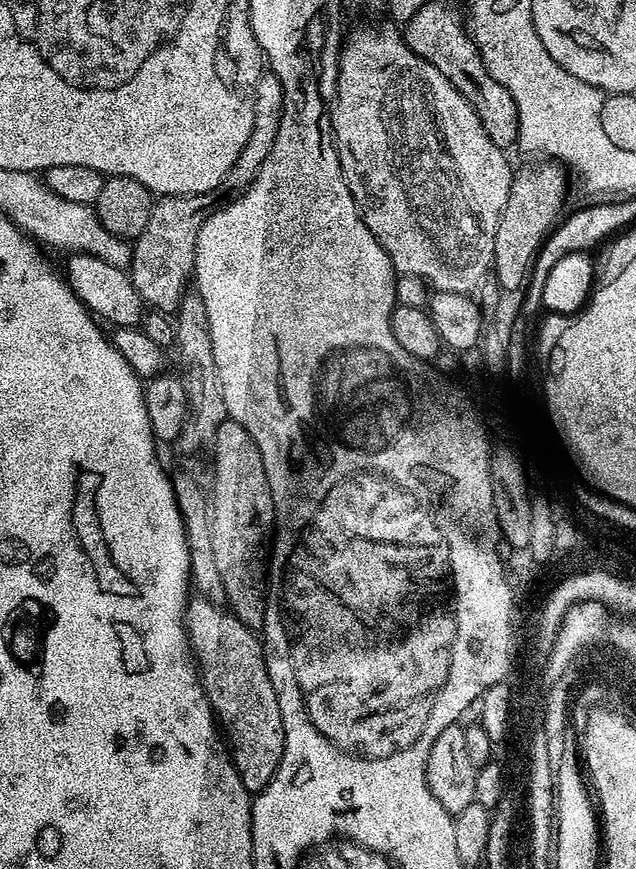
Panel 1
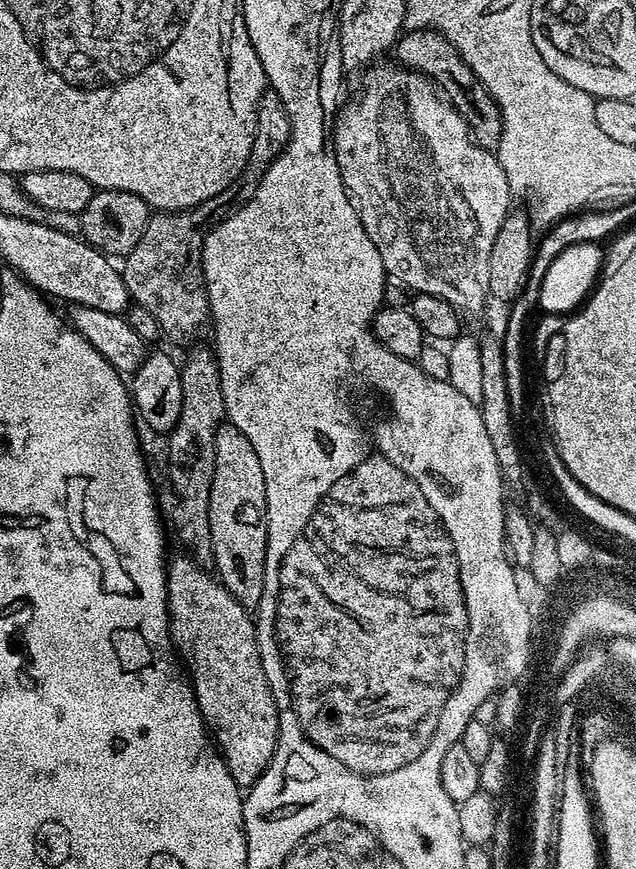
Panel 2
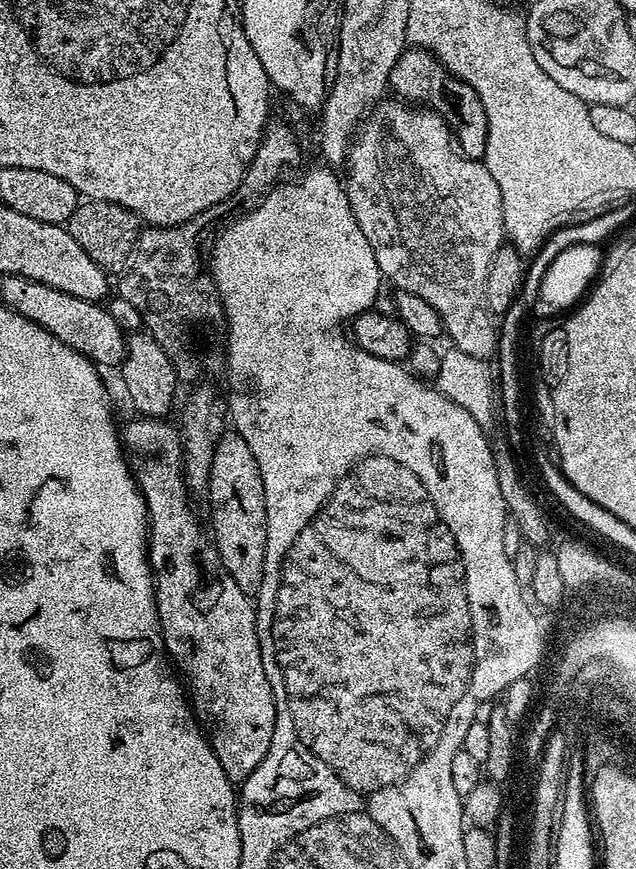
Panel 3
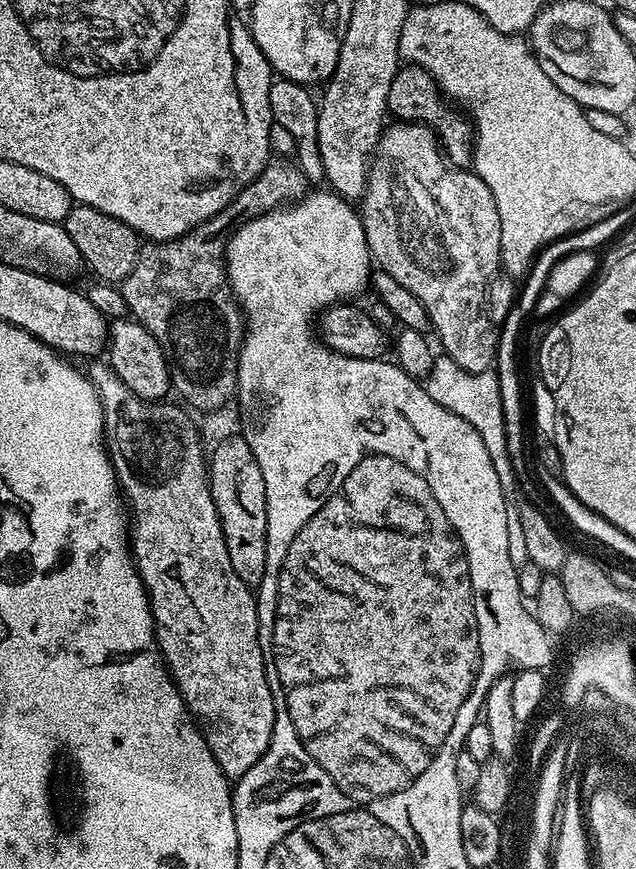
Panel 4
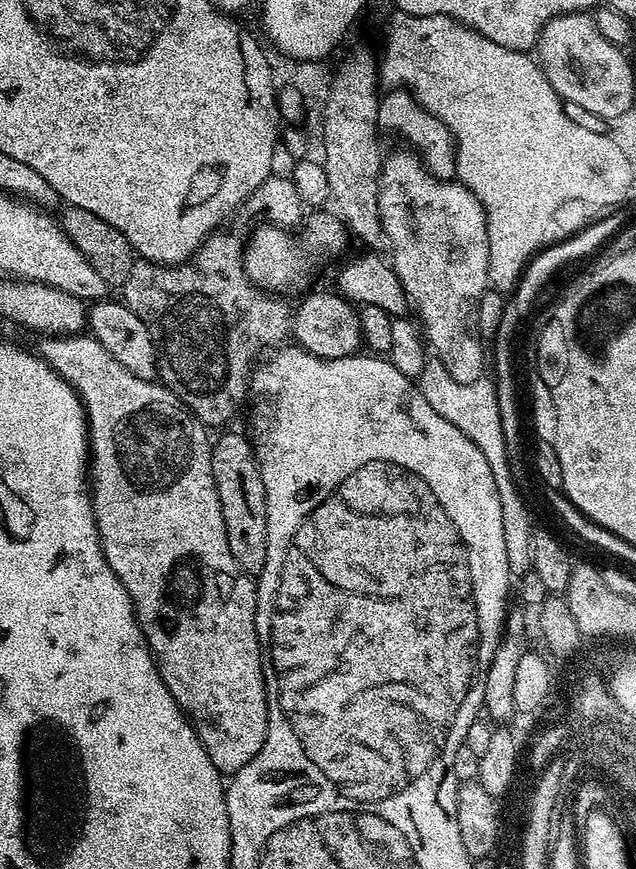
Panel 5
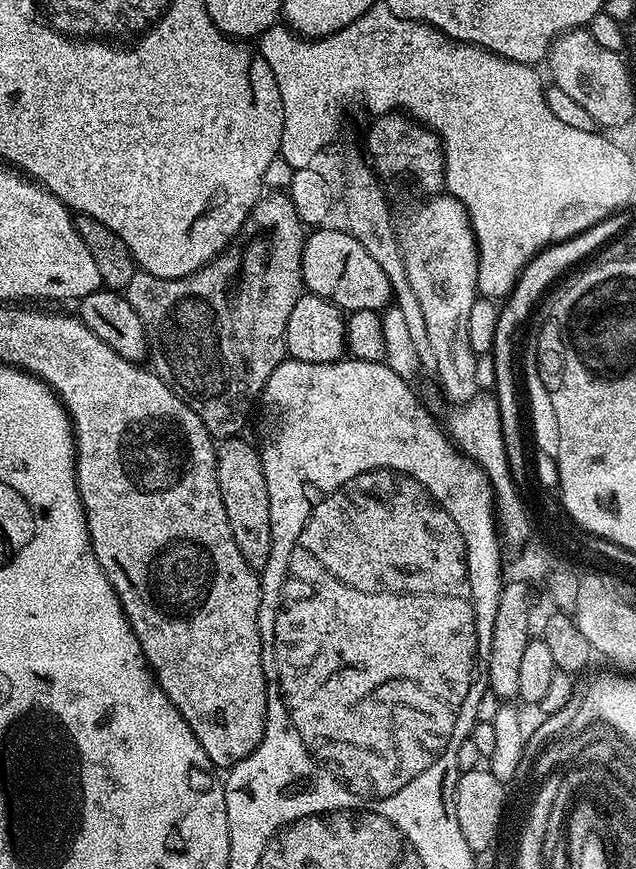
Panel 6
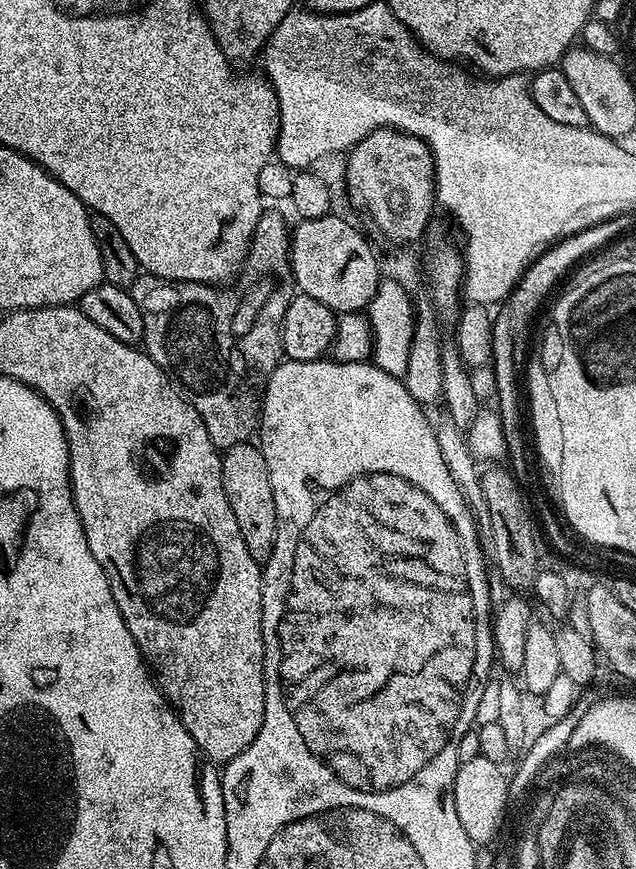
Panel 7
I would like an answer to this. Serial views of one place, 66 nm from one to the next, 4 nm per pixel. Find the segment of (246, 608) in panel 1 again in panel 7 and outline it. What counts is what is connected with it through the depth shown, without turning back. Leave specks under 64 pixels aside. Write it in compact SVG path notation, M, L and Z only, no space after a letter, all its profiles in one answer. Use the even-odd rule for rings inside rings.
M255 443L239 444L227 449L222 456L222 478L226 490L226 502L234 510L238 530L250 558L258 565L265 565L276 545L276 511L274 510L274 490L270 490L270 474L266 470L266 458Z

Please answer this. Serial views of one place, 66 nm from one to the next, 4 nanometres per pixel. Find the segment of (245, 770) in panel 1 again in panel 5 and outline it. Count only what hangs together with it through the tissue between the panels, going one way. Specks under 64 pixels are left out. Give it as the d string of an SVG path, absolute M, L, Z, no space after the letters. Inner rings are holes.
M91 334L78 336L49 336L39 341L38 355L47 362L59 376L72 387L84 404L84 413L88 415L88 439L90 441L90 491L92 509L96 512L96 525L100 535L100 545L104 551L106 562L110 566L130 594L132 605L136 611L136 621L140 624L142 634L146 638L152 657L156 660L156 669L160 672L162 682L166 682L166 690L178 702L184 715L198 734L206 754L210 754L210 762L221 774L234 774L262 750L262 742L266 742L268 733L268 701L270 689L264 680L264 662L260 655L260 640L256 637L256 585L257 581L249 573L242 571L238 562L234 562L234 554L230 554L230 542L226 538L226 522L222 518L222 502L218 498L218 490L214 482L212 469L213 441L208 440L209 429L197 416L185 406L173 392L156 380L134 378L126 366L118 366L118 362Z

